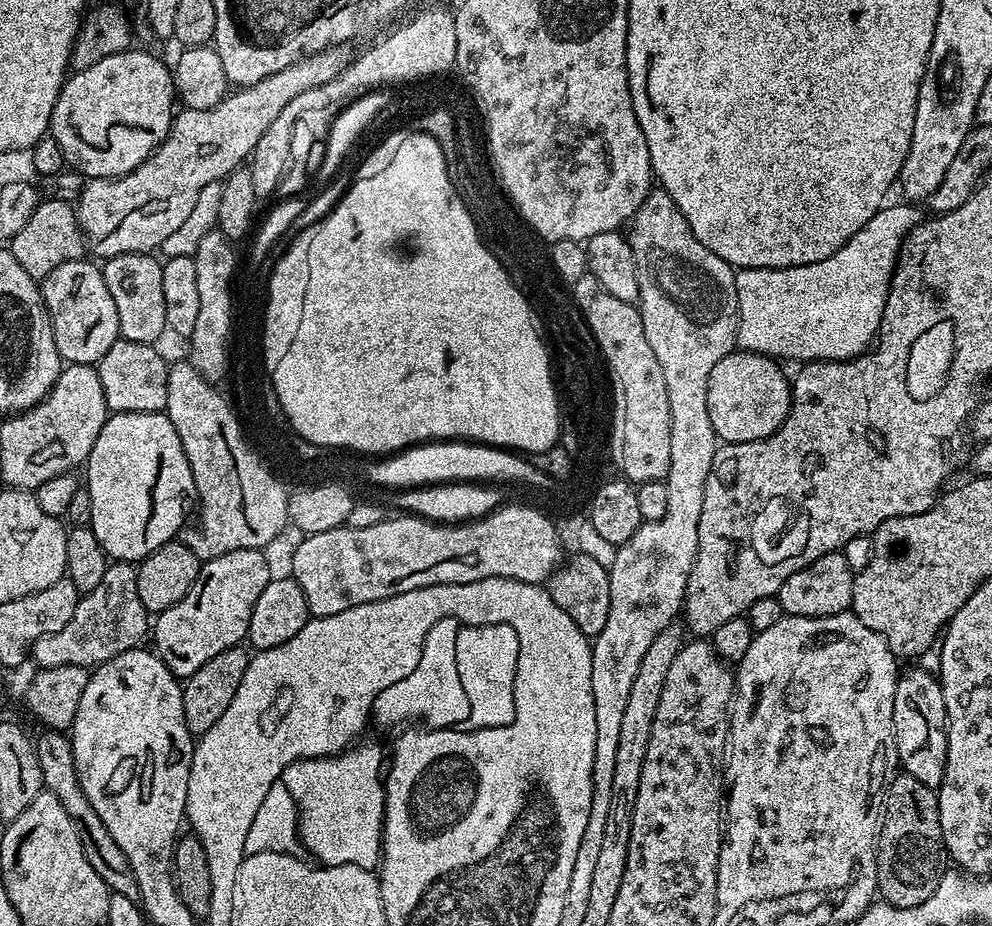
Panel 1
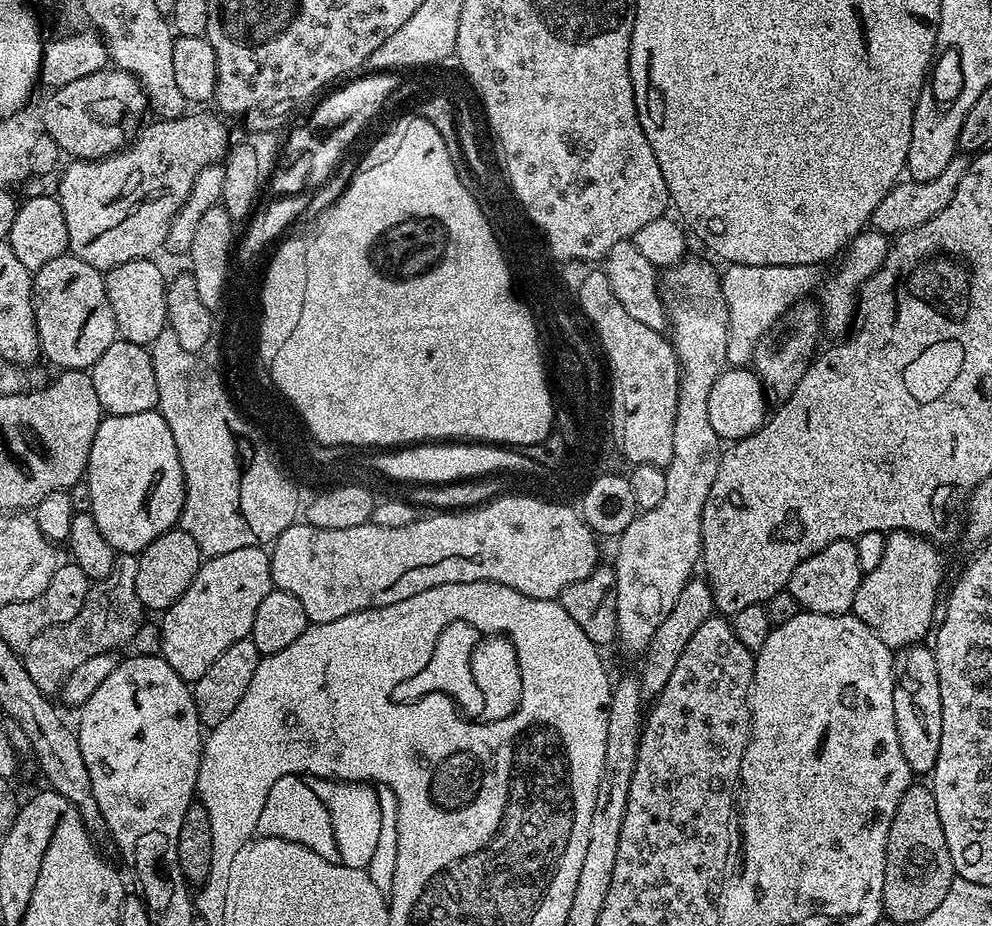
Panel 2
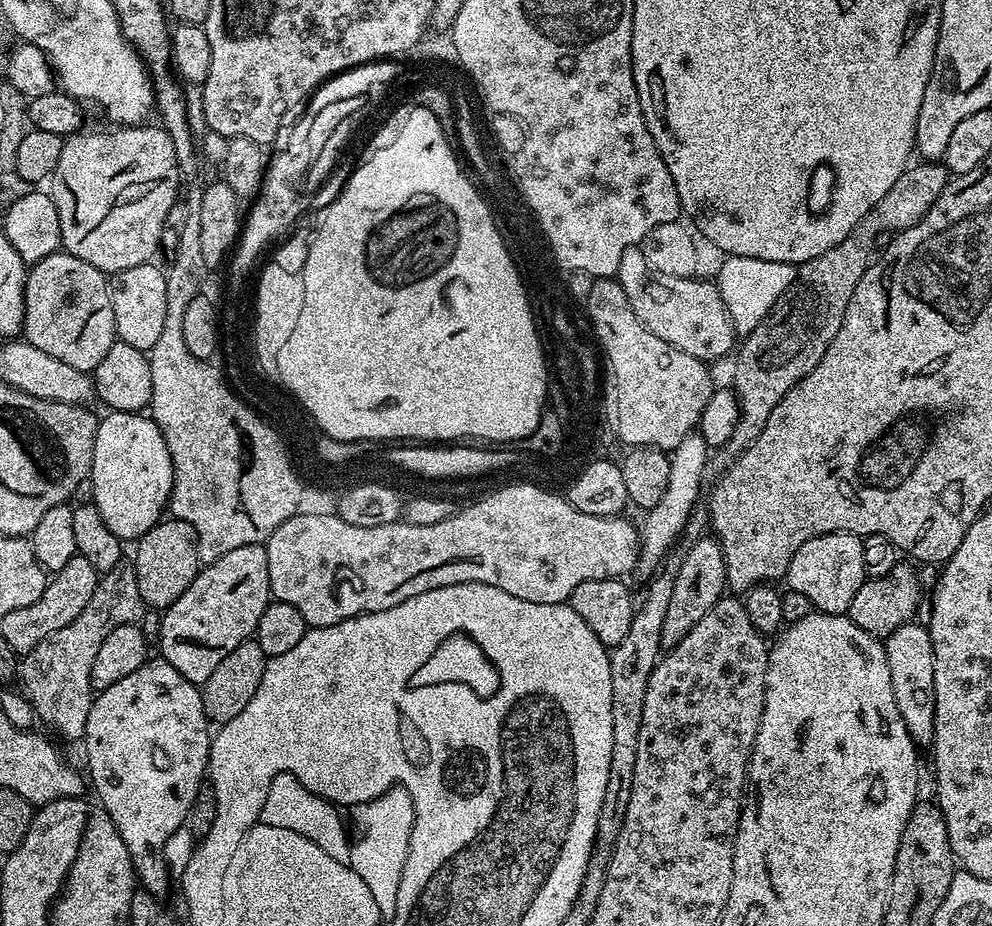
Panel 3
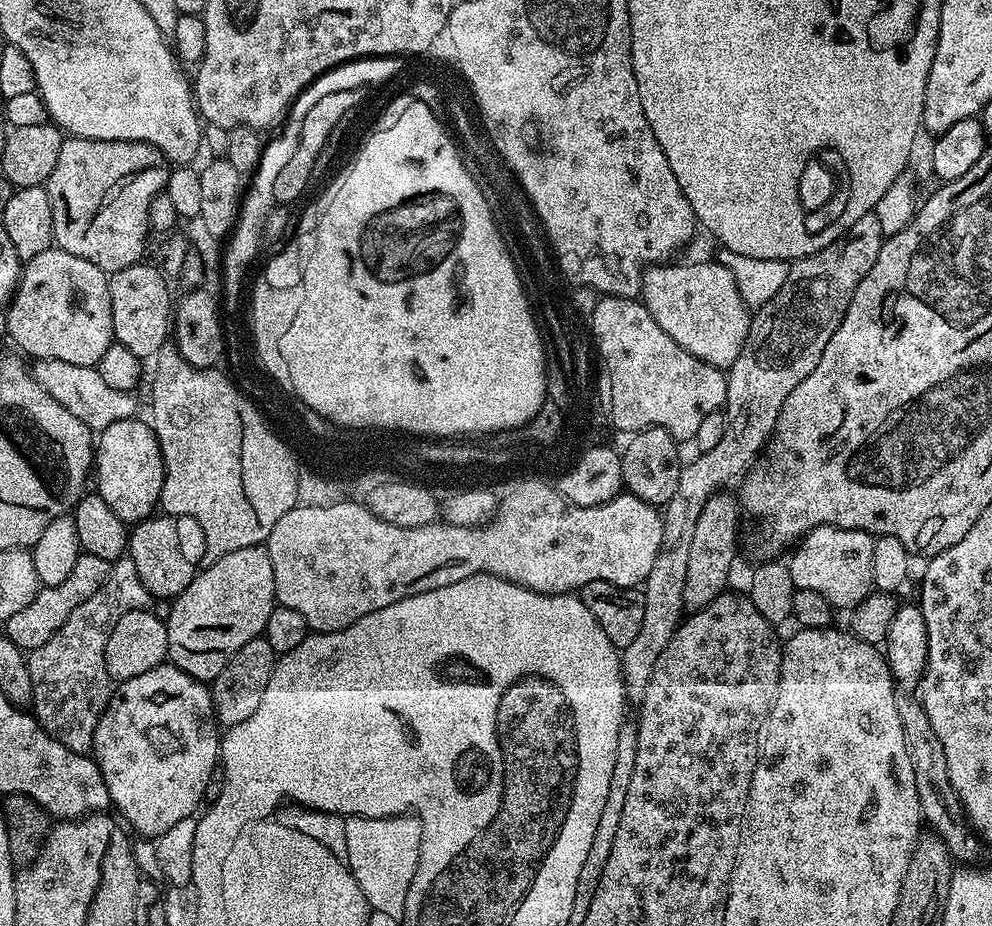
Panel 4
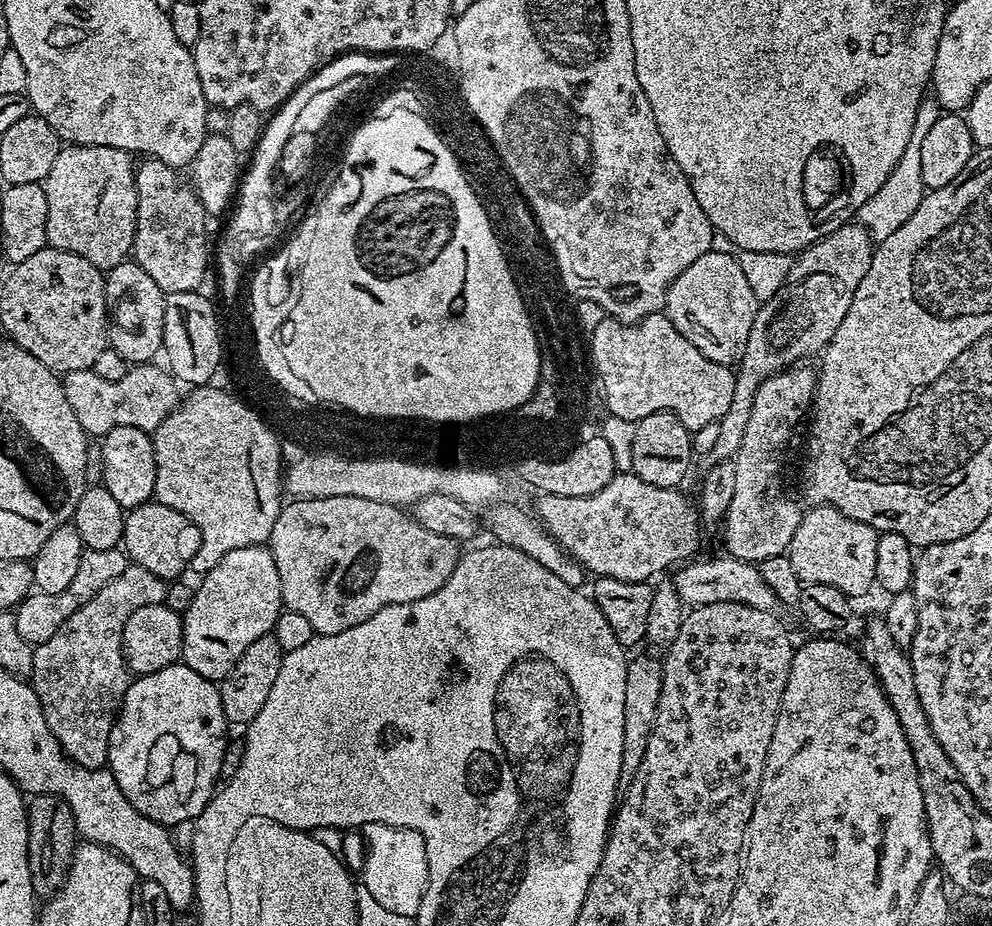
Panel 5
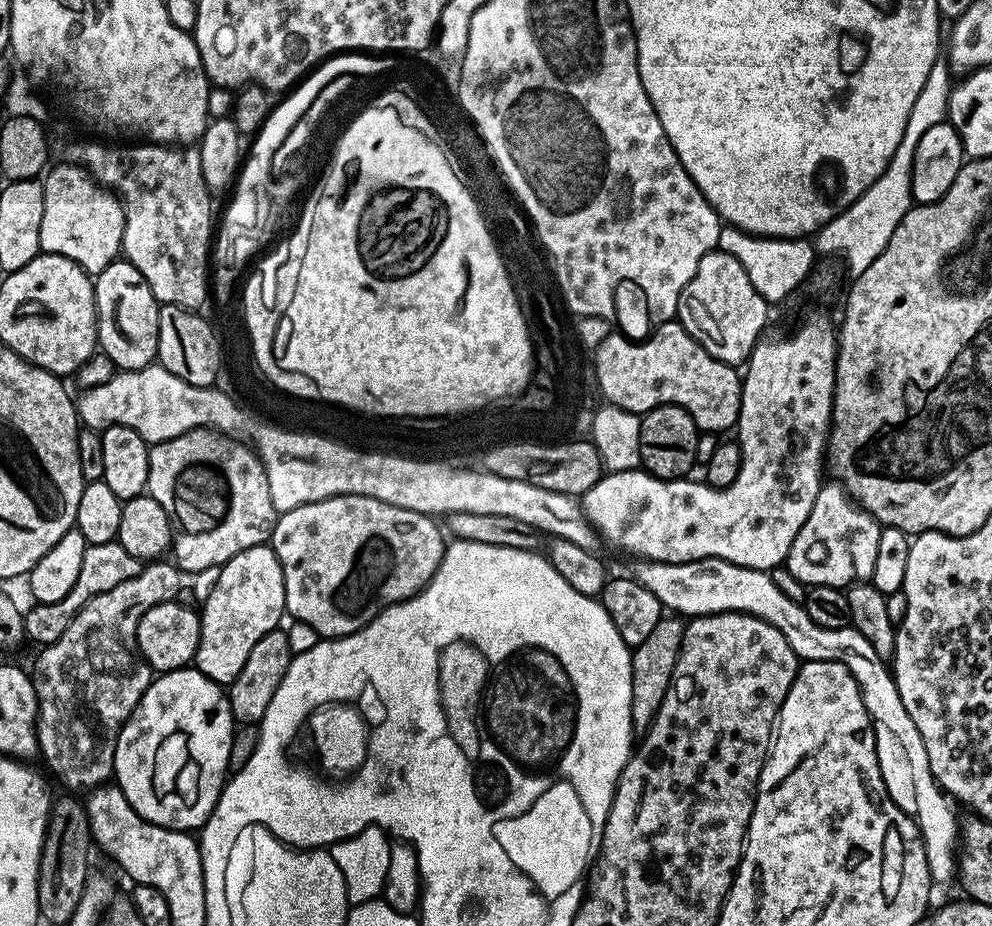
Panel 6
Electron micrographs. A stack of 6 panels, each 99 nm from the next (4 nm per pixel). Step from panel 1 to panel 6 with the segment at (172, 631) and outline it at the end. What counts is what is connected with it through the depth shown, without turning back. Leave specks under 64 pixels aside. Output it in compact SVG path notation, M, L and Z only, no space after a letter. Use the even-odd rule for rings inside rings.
M268 544L250 546L250 550L234 554L230 562L220 565L215 576L204 608L199 609L200 637L194 666L215 684L227 686L246 666L246 658L250 658L258 638L266 638L266 634L281 627L280 619L286 616L284 579L282 566Z

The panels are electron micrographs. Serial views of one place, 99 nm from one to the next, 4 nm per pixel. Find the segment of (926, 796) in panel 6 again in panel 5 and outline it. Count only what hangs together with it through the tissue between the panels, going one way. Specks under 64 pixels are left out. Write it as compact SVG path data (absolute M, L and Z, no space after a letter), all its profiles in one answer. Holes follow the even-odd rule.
M721 554L717 560L700 560L688 562L679 569L674 587L678 598L689 609L710 606L716 602L736 602L748 604L754 610L775 613L778 608L776 595L762 578L759 567L747 560L736 560L733 556Z

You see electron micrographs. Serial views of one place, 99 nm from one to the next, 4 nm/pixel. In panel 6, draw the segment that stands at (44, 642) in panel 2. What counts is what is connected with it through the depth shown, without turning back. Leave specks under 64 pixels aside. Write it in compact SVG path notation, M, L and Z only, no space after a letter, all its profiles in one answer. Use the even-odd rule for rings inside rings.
M148 562L134 578L118 582L114 590L98 594L82 606L80 613L66 626L62 638L39 649L40 657L30 668L32 685L36 691L36 741L40 743L39 755L44 756L48 768L65 784L65 789L91 790L113 779L114 750L122 726L130 718L134 706L152 685L154 673L143 663L136 651L138 622L146 610L168 600L176 600L180 592L182 573L175 563Z

